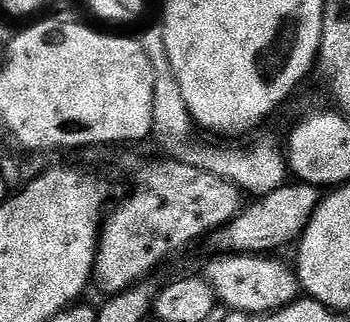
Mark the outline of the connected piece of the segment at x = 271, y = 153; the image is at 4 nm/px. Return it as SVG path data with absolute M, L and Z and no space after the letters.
M154 24L145 35L140 35L139 41L147 52L147 60L151 60L151 72L155 76L155 116L153 117L151 138L169 153L166 155L170 159L211 172L215 176L235 184L238 190L246 195L253 194L249 196L254 199L267 196L271 192L275 192L275 188L286 185L291 171L282 147L280 150L279 147L272 146L269 142L253 146L250 150L216 150L213 146L200 146L193 139L195 123L187 108L187 100L183 100L179 80L175 80L175 72L171 68L171 60L167 60L167 44L163 40L163 28L160 24Z

